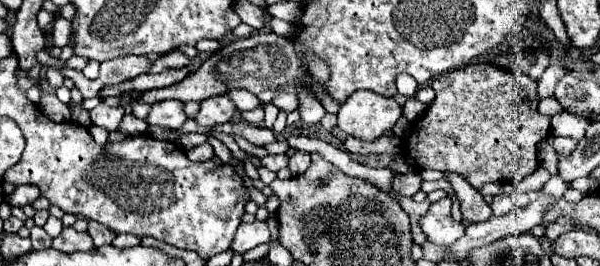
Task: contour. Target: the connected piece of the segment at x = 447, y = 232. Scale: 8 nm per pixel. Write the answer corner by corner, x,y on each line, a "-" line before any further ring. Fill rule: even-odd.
451,198
431,204
429,212
421,218
421,228
427,240
439,246
451,246
465,232
465,224
453,220
451,216

